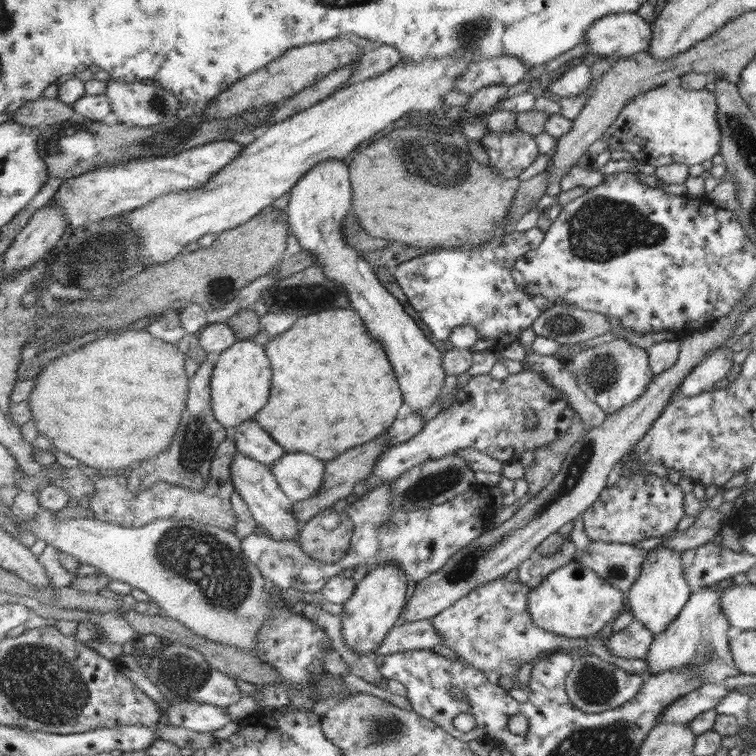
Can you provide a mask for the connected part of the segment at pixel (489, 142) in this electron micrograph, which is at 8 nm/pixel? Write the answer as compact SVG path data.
M519 128L515 132L489 131L480 142L488 153L490 166L499 168L505 178L519 176L541 154L534 135Z

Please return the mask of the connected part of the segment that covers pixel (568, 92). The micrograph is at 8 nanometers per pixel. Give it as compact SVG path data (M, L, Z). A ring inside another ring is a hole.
M577 64L563 73L555 82L546 85L546 93L550 97L562 99L584 93L591 83L591 70L584 64Z

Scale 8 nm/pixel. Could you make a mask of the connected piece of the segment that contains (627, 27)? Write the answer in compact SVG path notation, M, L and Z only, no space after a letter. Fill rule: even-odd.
M612 13L598 18L586 30L587 53L595 58L625 58L645 51L652 37L650 25L636 13Z

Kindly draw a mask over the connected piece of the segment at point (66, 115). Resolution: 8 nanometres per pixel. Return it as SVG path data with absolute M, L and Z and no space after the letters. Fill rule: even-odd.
M46 98L34 100L15 111L14 122L25 126L39 126L39 124L59 124L69 120L77 113L72 104L67 104L58 98Z

